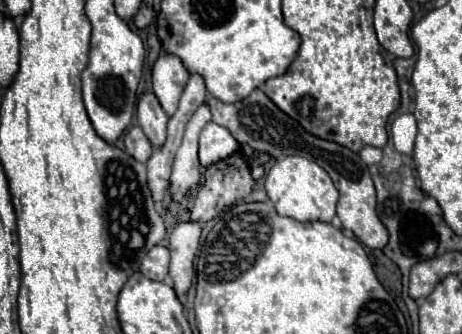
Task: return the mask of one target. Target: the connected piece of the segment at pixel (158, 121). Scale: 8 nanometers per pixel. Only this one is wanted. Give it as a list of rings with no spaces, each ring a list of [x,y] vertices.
[[[153,92],[139,96],[137,122],[153,146],[161,146],[161,142],[165,142],[167,120],[169,120],[169,116],[163,112],[163,108]]]

